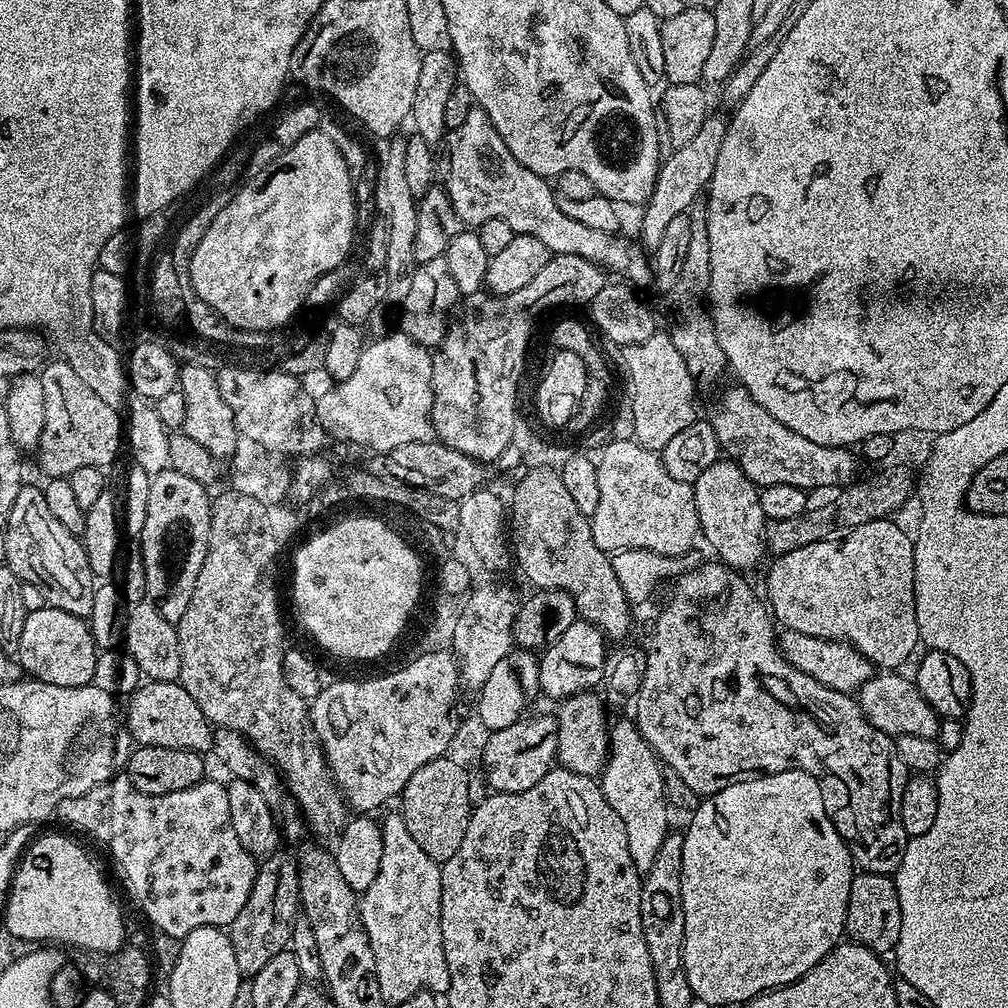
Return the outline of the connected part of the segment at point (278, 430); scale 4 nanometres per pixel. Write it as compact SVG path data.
M224 368L216 372L218 390L222 398L226 398L226 406L230 406L230 414L234 414L236 428L241 436L258 442L268 454L285 452L295 458L307 458L313 454L323 453L324 443L330 437L316 416L316 400L303 388L301 377L291 376L282 370L276 372L255 372L252 368Z

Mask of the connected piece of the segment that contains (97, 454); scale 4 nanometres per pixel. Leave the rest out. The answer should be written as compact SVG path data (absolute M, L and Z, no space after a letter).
M52 358L43 365L39 373L42 382L42 394L46 394L46 426L42 426L42 438L40 446L35 453L34 459L40 463L40 468L45 473L45 477L53 476L68 477L74 474L74 470L79 470L82 466L94 466L95 468L107 469L116 455L122 452L122 417L119 412L115 412L106 402L102 400L90 388L78 374L68 365L68 361L63 358Z

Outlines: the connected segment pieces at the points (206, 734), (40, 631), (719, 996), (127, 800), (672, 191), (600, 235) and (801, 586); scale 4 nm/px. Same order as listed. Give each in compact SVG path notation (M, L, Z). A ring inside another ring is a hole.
M157 680L145 683L127 697L128 712L126 723L128 732L137 745L157 744L171 748L189 748L201 754L212 752L213 725L198 710L198 702L186 694L186 690L178 682Z
M46 606L29 612L26 626L22 626L22 642L18 642L16 656L21 669L33 680L41 680L50 686L86 686L94 678L97 651L85 617Z
M791 768L788 772L769 772L756 774L751 778L740 778L735 782L725 783L715 789L710 798L699 801L696 813L688 824L688 832L683 833L682 846L682 902L686 930L684 931L684 969L690 982L690 990L697 1001L704 1004L736 1004L752 1000L760 993L793 984L805 976L819 960L824 959L845 935L844 919L846 906L850 898L850 886L854 875L854 861L849 845L838 834L833 817L828 817L828 808L824 805L824 792L820 789L821 781L809 772L799 772Z
M117 774L94 786L86 794L63 800L58 809L61 816L72 828L89 832L100 844L108 847L116 872L124 883L132 900L144 911L144 916L160 932L182 938L190 930L202 926L224 928L238 918L238 910L246 906L258 867L257 857L251 856L238 842L234 826L230 826L228 789L223 783L205 778L199 784L174 794L151 796L142 794L128 780L127 775Z
M716 114L708 115L706 122L702 122L702 130L698 130L697 136L692 141L686 142L686 146L677 148L670 159L661 163L653 193L644 204L645 218L638 240L645 249L655 250L658 242L662 242L666 225L672 219L678 218L678 214L687 212L711 185L714 166L718 166L718 153L722 150L727 129L728 120L725 117L722 118Z
M480 107L470 110L470 118L462 126L451 129L442 141L442 187L458 214L461 225L479 226L490 218L502 218L521 236L533 236L547 246L549 253L558 256L586 258L603 268L605 273L644 290L654 280L649 253L635 239L614 232L590 230L574 218L566 218L560 209L560 201L553 185L547 179L534 174L502 142L498 130Z
M885 518L866 522L866 526L858 526L854 530L843 533L839 538L814 542L810 546L802 546L799 550L790 550L790 554L782 554L771 561L768 568L768 596L766 603L771 615L781 625L790 630L798 630L798 634L810 634L813 638L826 638L827 640L844 640L853 644L873 666L880 670L896 670L899 664L915 650L916 644L921 643L918 634L918 618L916 617L916 591L914 590L914 540L907 532L903 532L894 524L892 519Z

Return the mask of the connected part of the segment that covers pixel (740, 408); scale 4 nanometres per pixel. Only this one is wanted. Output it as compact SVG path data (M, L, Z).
M733 386L720 396L710 423L720 443L720 451L736 464L760 488L781 483L805 490L832 488L839 490L855 481L857 457L851 456L847 447L818 446L802 434L794 434L790 426L782 426L774 414L758 406L745 388Z

